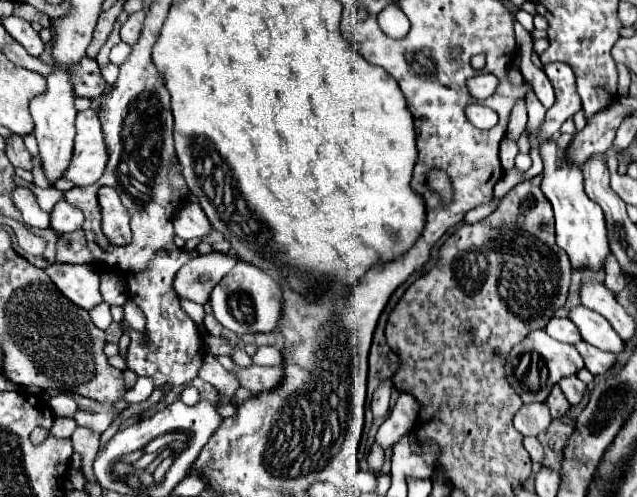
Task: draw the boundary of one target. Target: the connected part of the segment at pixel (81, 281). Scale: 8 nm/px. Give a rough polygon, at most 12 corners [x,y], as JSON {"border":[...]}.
{"border":[[91,265],[45,269],[59,291],[83,309],[101,303]]}

